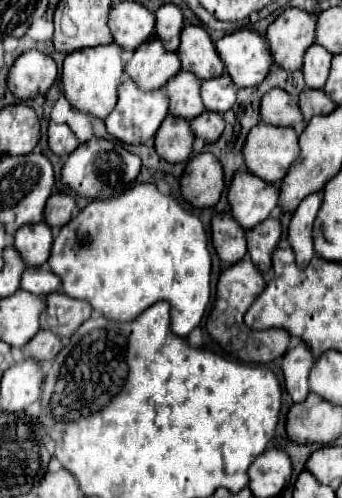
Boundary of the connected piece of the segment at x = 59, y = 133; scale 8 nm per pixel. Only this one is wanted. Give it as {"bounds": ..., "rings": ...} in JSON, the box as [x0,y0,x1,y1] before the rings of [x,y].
{"bounds":[49,121,79,157],"rings":[[[53,121],[49,123],[49,147],[55,155],[67,157],[71,151],[77,149],[77,145],[79,145],[79,141],[67,125],[59,125]]]}

